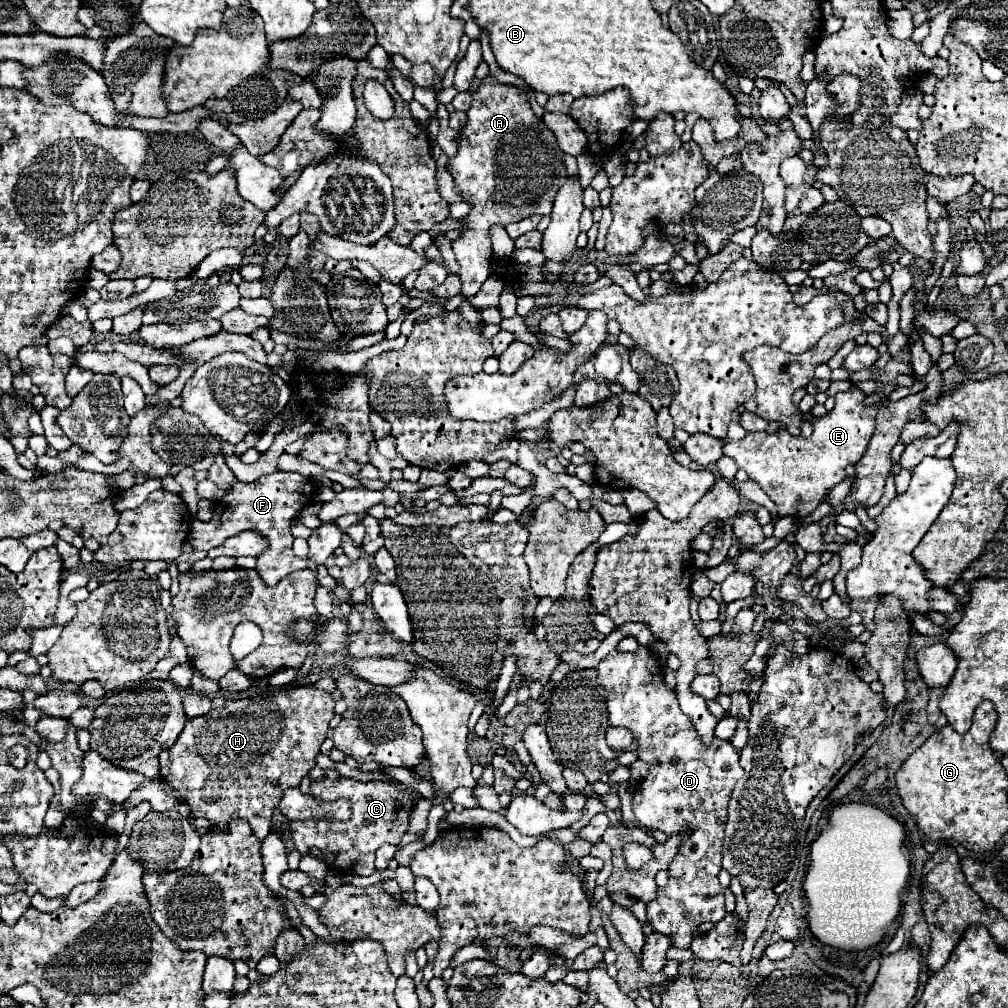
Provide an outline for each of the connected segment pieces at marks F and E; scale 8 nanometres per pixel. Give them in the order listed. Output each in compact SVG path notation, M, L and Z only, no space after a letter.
M219 453L215 457L215 463L207 469L207 473L209 473L209 479L221 491L225 491L225 495L215 503L211 521L207 521L207 523L205 521L193 521L193 529L191 529L193 535L189 539L189 543L193 545L193 549L197 549L197 551L209 551L209 549L221 545L231 535L237 535L237 533L241 533L245 529L253 529L253 531L259 531L265 537L269 537L269 551L265 551L263 555L257 557L257 567L255 567L257 573L263 577L263 581L267 585L273 587L281 579L285 579L289 573L313 567L311 561L299 559L293 553L293 549L291 549L293 535L289 533L291 521L315 497L313 495L315 493L315 485L311 485L309 477L299 475L299 473L275 471L271 475L263 475L255 483L241 483L233 475L233 471L227 467L223 453Z
M851 385L849 391L835 395L833 411L815 421L809 437L791 435L785 429L777 433L747 433L741 441L725 443L723 453L731 457L739 469L747 471L749 479L761 485L777 505L779 517L803 521L821 505L825 495L847 477L845 467L851 463L855 465L863 457L875 431L877 415L877 405L867 405L867 397L869 393Z

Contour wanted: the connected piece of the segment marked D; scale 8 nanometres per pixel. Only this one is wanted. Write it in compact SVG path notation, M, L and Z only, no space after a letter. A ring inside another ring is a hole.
M639 647L635 653L621 653L611 651L599 665L599 683L607 689L607 711L609 723L617 727L627 727L635 739L639 739L639 759L651 763L651 771L641 781L639 789L633 797L633 813L639 823L651 829L661 829L663 833L671 835L673 831L681 831L689 827L693 833L681 843L679 853L669 865L669 883L659 889L659 897L655 903L647 905L647 919L651 921L653 929L673 937L675 947L689 947L693 939L693 927L701 923L717 923L725 915L725 899L723 887L717 879L721 871L721 845L723 845L723 831L727 823L727 803L729 795L743 777L743 767L739 765L739 751L725 739L715 737L709 745L701 741L697 735L691 719L679 709L679 701L675 691L671 691L663 681L663 665L655 657L649 647Z

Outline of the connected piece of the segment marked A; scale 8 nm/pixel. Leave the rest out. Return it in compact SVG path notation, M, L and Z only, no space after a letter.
M487 75L477 87L477 91L473 93L473 103L467 111L467 125L459 133L459 149L457 155L451 159L451 175L455 179L455 185L459 193L463 193L469 203L473 203L473 211L467 217L463 217L463 223L467 225L465 233L457 241L453 241L453 251L459 263L459 277L463 281L463 291L461 291L463 299L471 299L491 275L487 265L487 259L491 255L491 241L489 241L491 225L507 225L513 221L521 221L533 213L541 213L541 215L551 213L553 197L565 179L565 165L561 157L563 151L559 149L555 135L533 113L525 95L517 87L503 85L491 75Z

